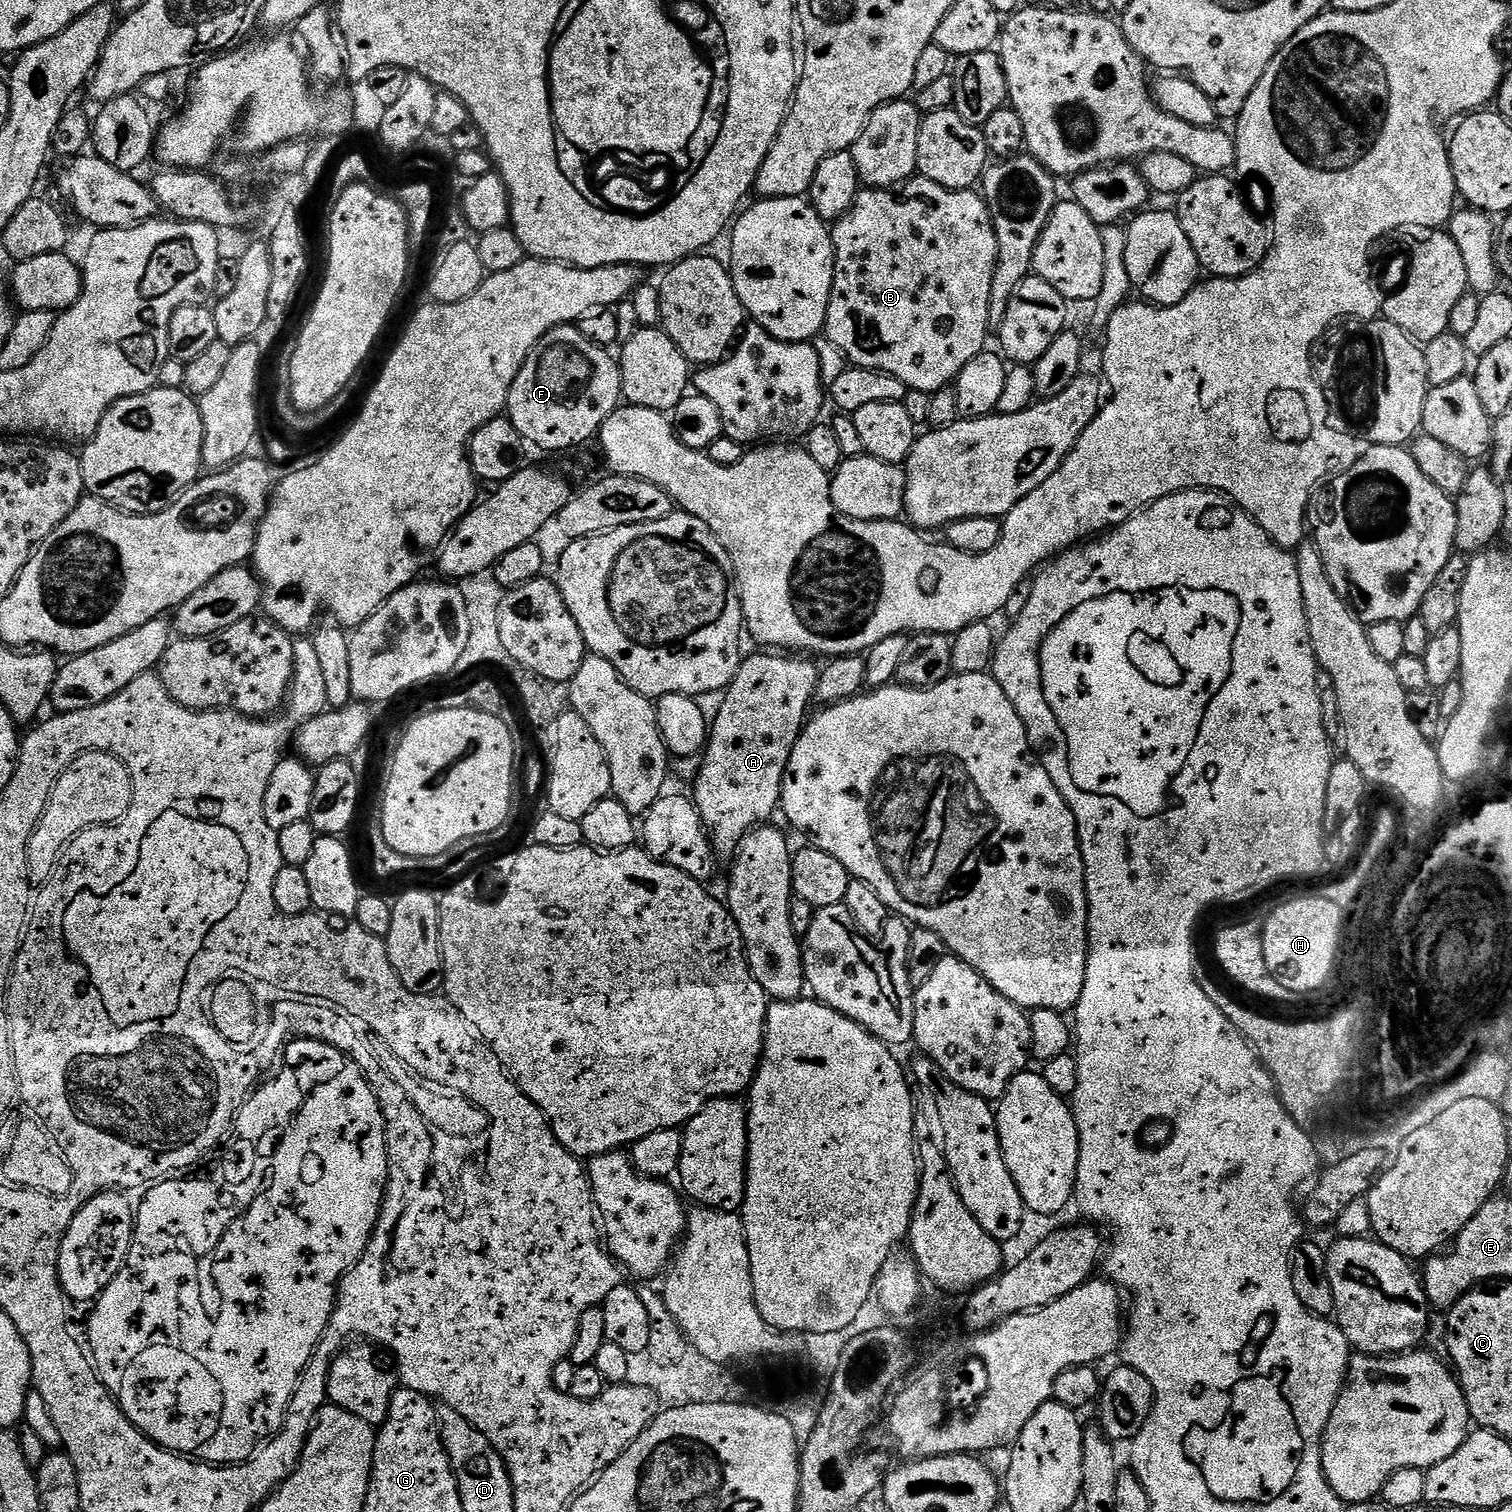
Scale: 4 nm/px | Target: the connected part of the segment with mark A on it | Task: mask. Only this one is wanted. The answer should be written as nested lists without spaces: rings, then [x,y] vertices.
[[[764,654],[768,656],[752,656],[743,661],[741,663],[740,668],[736,671],[736,677],[732,679],[732,683],[728,685],[726,691],[723,693],[722,699],[724,701],[721,702],[720,704],[720,709],[717,710],[716,716],[714,712],[714,719],[711,721],[710,724],[710,731],[708,734],[708,742],[707,745],[702,753],[702,760],[705,760],[705,764],[701,766],[700,768],[700,773],[697,774],[696,776],[696,789],[693,790],[693,792],[690,792],[691,799],[694,801],[696,805],[696,809],[698,810],[698,814],[702,818],[702,826],[704,827],[704,833],[708,835],[708,841],[712,844],[712,851],[715,853],[717,857],[720,856],[728,856],[731,857],[733,853],[735,853],[736,849],[739,848],[740,843],[742,842],[742,838],[744,835],[746,835],[747,832],[751,832],[752,829],[754,828],[759,828],[761,825],[763,825],[765,822],[771,821],[768,820],[772,816],[772,811],[779,809],[781,807],[781,802],[780,802],[780,791],[782,790],[782,786],[784,785],[784,775],[786,774],[786,766],[790,762],[790,754],[792,753],[792,748],[793,746],[796,745],[798,742],[798,738],[800,737],[800,731],[804,728],[804,725],[806,721],[809,719],[810,716],[810,711],[808,712],[808,703],[813,703],[815,694],[816,694],[816,683],[820,680],[820,668],[817,667],[817,665],[812,665],[811,662],[813,661],[808,658],[801,658],[799,655],[796,654]]]

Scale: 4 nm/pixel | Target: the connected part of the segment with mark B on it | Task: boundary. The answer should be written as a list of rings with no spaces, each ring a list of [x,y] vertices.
[[[923,178],[905,180],[903,184],[891,188],[865,187],[856,196],[852,209],[841,220],[835,221],[830,228],[832,245],[836,261],[834,262],[834,286],[832,300],[828,303],[828,313],[824,323],[824,332],[838,350],[842,350],[849,361],[857,368],[869,368],[875,372],[885,372],[898,378],[913,392],[939,392],[947,389],[956,379],[956,375],[979,352],[985,351],[990,331],[991,284],[994,282],[996,259],[998,258],[998,238],[995,237],[995,226],[987,202],[979,191],[965,190],[955,192],[953,188],[938,186]]]

